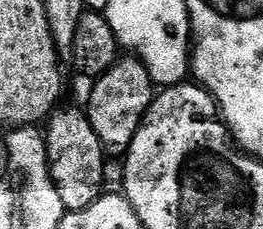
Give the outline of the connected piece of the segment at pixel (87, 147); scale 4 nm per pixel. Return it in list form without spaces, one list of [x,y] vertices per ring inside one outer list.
[[[58,109],[47,125],[49,127],[43,130],[45,155],[49,158],[49,175],[55,184],[55,192],[59,192],[59,200],[63,200],[66,211],[85,210],[103,194],[101,185],[105,182],[107,155],[99,144],[99,136],[95,136],[95,128],[91,128],[84,109]]]

